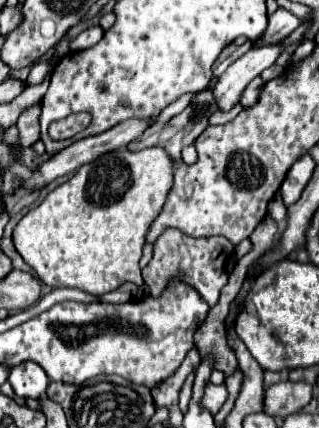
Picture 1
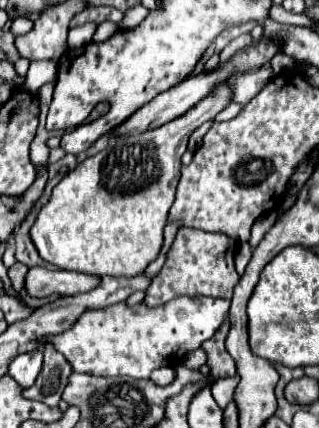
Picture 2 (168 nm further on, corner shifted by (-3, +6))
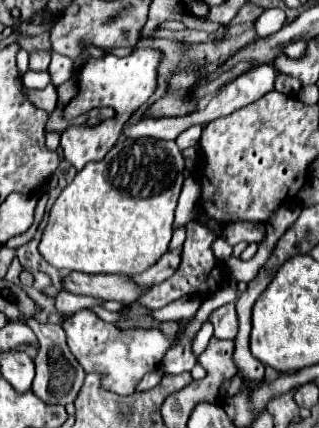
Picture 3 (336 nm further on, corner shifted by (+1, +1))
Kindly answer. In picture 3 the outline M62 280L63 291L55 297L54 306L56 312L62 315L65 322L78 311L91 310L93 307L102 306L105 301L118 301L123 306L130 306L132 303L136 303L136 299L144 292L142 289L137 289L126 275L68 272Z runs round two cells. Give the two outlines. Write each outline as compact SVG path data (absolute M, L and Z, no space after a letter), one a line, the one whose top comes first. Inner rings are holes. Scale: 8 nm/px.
M68 272L62 280L64 291L105 301L118 301L123 306L136 303L136 299L144 292L137 289L126 275Z
M64 290L57 294L54 301L56 312L62 315L65 322L78 311L91 310L93 307L99 307L105 303L105 300L97 297L74 295Z

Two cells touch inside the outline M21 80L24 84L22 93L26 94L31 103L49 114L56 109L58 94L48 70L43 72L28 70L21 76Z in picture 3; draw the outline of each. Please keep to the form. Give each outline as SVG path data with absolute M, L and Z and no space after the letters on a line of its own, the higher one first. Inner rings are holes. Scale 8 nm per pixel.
M28 70L21 76L22 84L29 88L41 90L52 84L52 79L48 70L43 72Z
M53 84L47 85L41 90L29 88L29 86L24 86L22 93L26 94L26 97L31 103L34 103L35 106L46 110L47 113L51 114L57 106L57 97L56 86Z

